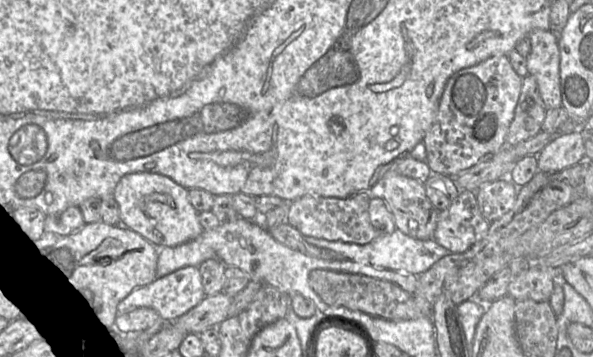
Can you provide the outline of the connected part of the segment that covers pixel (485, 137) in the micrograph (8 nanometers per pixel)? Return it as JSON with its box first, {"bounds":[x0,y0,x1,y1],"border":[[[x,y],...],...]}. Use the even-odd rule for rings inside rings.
{"bounds":[423,55,522,177],"border":[[[506,55],[491,56],[454,73],[444,86],[437,116],[423,139],[429,168],[455,177],[503,147],[512,147],[506,146],[506,135],[514,118],[522,81]]]}

